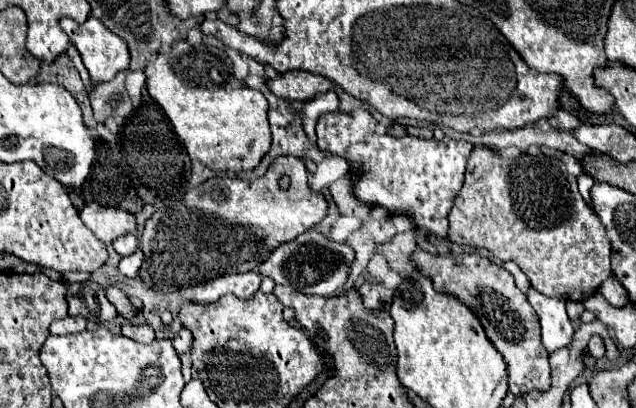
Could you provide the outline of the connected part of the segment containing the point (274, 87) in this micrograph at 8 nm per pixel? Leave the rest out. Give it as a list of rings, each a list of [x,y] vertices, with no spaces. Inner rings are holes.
[[[306,71],[278,73],[274,79],[266,79],[266,85],[274,95],[300,103],[306,103],[316,93],[326,93],[328,89],[332,89],[332,83],[326,77],[314,77]]]

